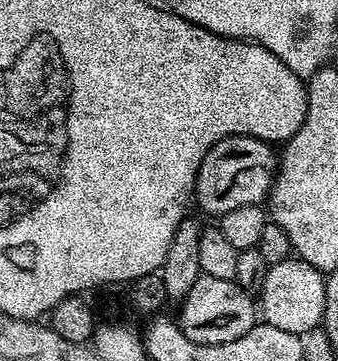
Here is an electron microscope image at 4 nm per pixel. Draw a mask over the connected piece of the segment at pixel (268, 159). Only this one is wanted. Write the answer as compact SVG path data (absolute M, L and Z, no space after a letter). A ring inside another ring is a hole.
M226 137L211 146L195 176L194 204L212 213L215 219L236 207L263 205L268 200L277 168L277 153L271 149L274 148L268 142L257 137Z

